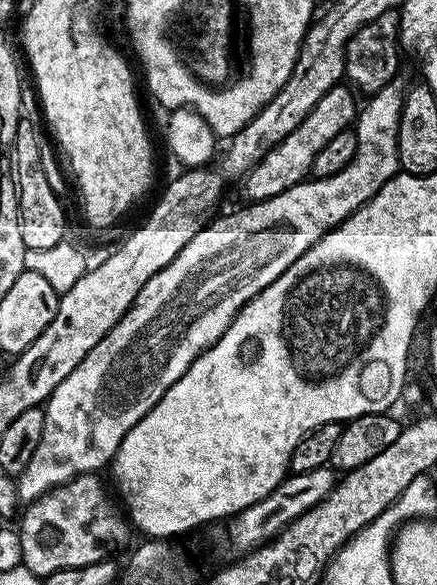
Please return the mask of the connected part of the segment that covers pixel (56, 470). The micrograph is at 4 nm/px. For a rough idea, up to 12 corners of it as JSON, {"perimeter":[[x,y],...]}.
{"perimeter":[[398,76],[335,176],[214,217],[44,403],[22,503],[101,472],[240,310],[398,173]]}

